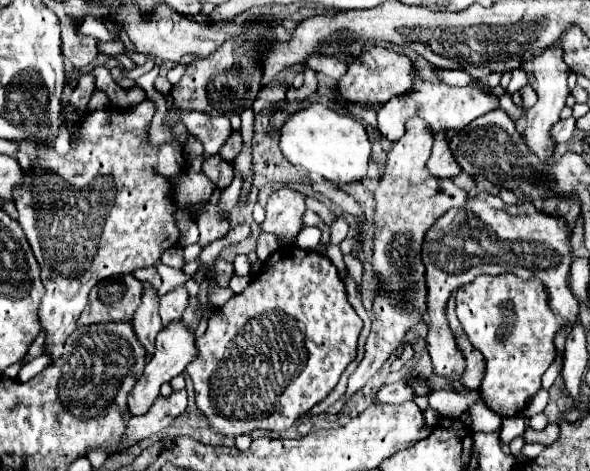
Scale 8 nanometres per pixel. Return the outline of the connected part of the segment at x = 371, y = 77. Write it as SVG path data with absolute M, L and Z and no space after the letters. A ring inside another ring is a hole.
M385 48L365 50L359 58L349 58L349 70L339 80L339 92L345 100L351 102L387 102L393 96L405 94L405 90L413 88L413 64L407 56L389 52Z

